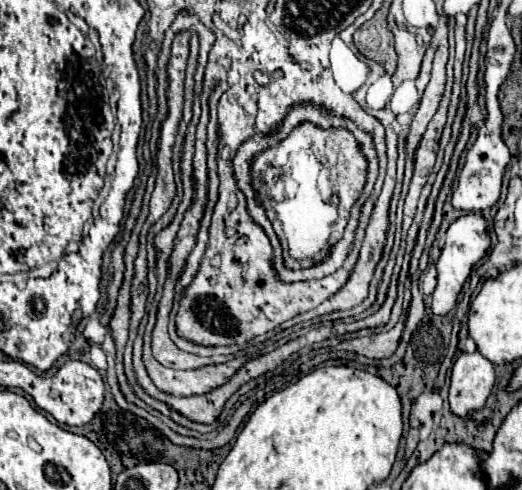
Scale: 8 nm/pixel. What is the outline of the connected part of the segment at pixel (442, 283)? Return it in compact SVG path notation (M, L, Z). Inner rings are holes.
M466 214L466 216L460 216L456 222L450 224L448 232L446 232L446 244L442 248L442 254L440 254L440 260L436 262L436 270L438 270L438 286L432 294L432 312L434 314L448 314L454 306L456 306L456 300L458 300L458 294L466 282L466 278L470 276L470 270L474 264L478 264L488 248L490 248L492 240L490 240L490 232L488 232L488 222L484 216L480 214Z

